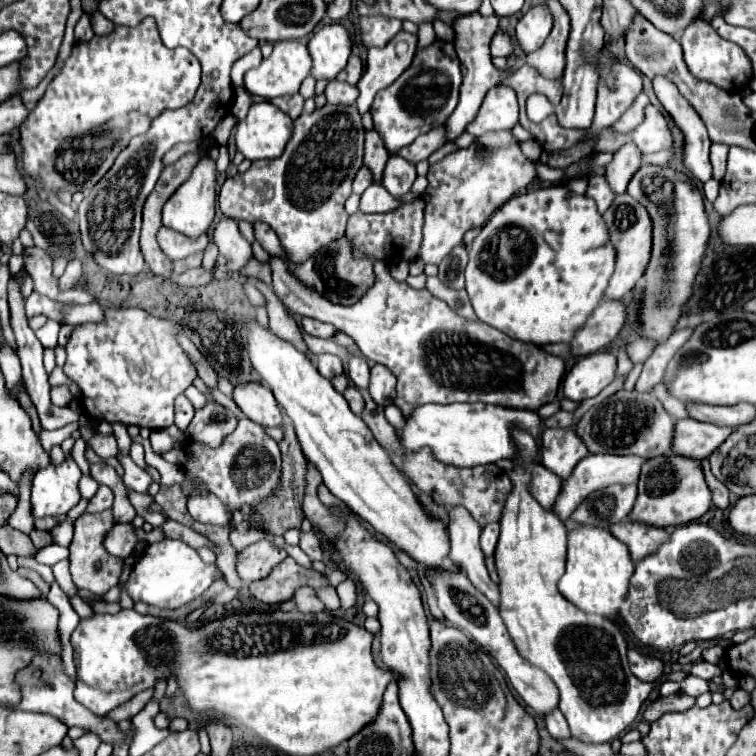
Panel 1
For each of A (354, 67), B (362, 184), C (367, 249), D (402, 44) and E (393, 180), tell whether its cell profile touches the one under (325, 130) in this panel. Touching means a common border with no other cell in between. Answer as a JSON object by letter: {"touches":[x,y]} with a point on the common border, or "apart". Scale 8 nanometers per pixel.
{"A":"apart","B":{"touches":[354,178]},"C":{"touches":[346,224]},"D":{"touches":[357,109]},"E":"apart"}

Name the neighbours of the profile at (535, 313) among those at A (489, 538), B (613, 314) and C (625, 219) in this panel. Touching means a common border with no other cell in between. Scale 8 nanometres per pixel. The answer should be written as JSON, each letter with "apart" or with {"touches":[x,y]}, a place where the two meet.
{"A":"apart","B":{"touches":[585,321]},"C":{"touches":[614,251]}}

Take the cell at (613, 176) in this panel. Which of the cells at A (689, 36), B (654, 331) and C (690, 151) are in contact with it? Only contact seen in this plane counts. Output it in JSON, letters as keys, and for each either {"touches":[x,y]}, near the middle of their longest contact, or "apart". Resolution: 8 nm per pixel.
{"A":"apart","B":{"touches":[630,179]},"C":"apart"}

